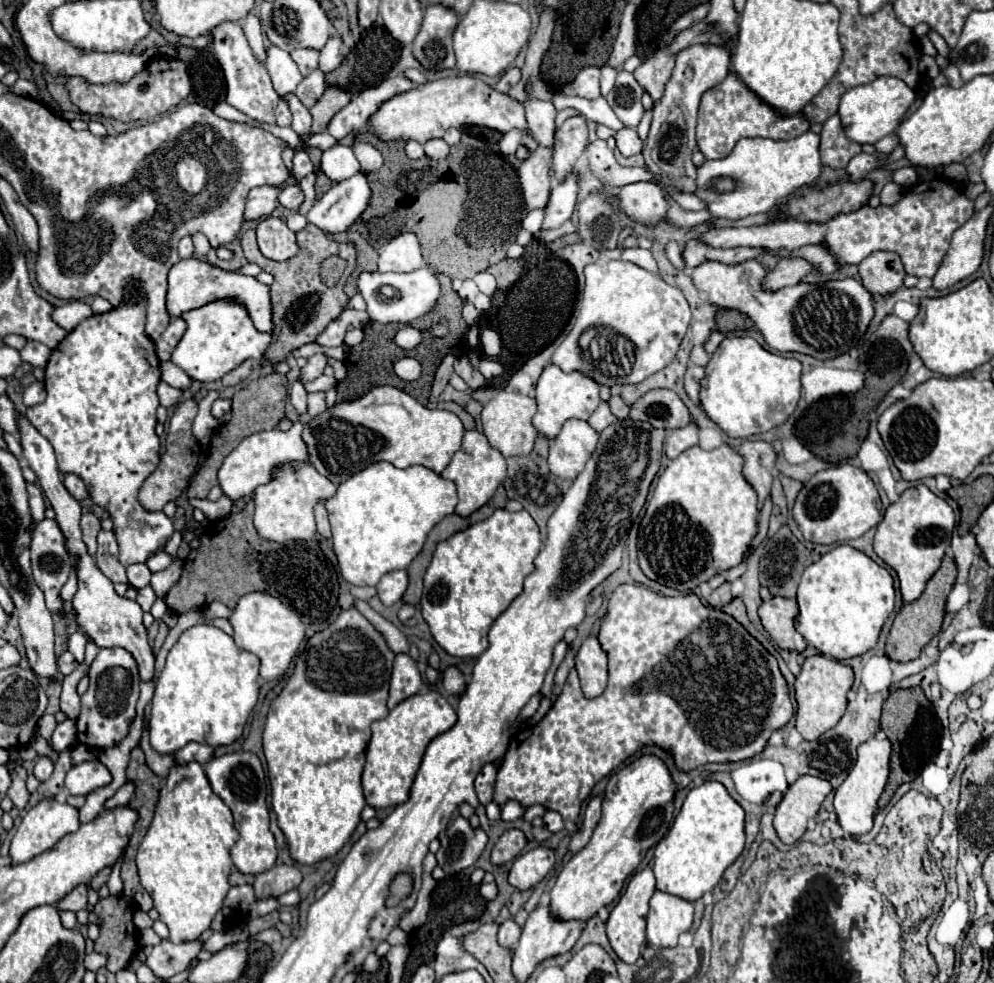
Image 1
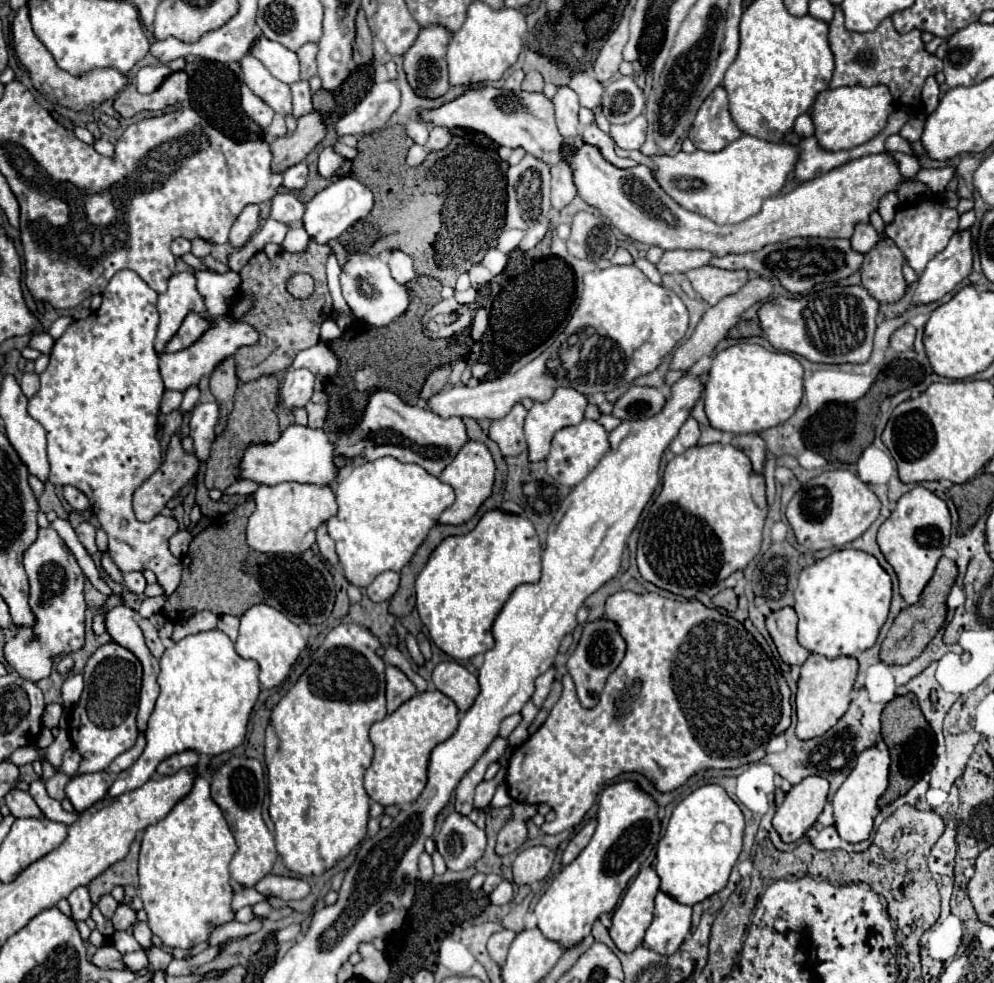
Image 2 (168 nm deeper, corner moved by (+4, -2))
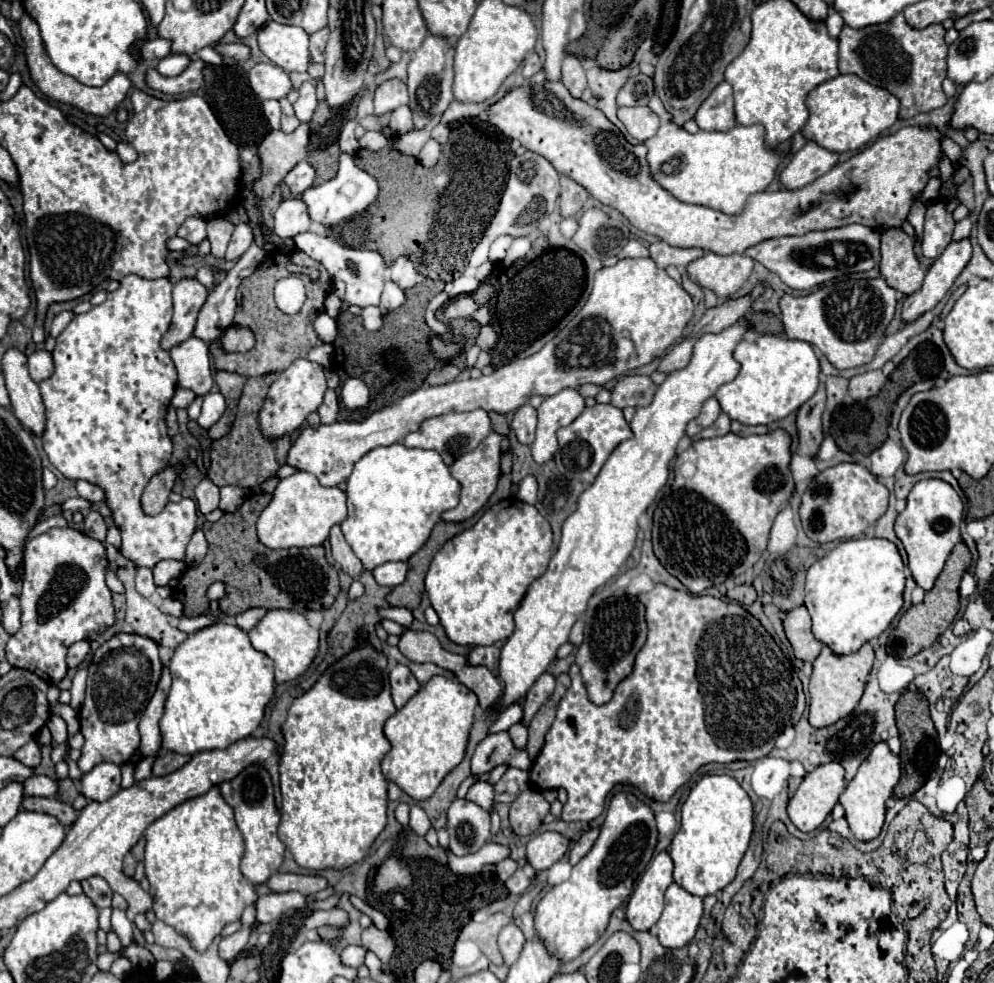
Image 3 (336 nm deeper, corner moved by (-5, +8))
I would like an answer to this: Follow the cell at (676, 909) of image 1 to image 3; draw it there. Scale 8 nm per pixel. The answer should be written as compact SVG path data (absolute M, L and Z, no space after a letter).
M672 883L666 891L666 905L660 921L652 927L652 933L664 947L686 947L700 925L702 899L688 893L680 885Z

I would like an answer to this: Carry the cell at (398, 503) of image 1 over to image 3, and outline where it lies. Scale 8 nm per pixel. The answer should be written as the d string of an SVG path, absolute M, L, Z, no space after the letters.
M400 443L376 447L368 451L364 457L360 457L346 485L348 517L340 527L344 539L368 571L388 561L408 561L426 543L432 527L440 521L440 515L448 509L454 509L460 497L460 483L450 475L450 469L436 451L408 449Z

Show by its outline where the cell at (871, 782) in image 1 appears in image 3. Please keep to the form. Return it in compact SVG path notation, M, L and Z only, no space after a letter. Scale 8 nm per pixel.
M878 743L860 765L856 777L846 785L846 791L840 795L840 805L845 811L843 818L858 841L872 841L880 835L886 815L886 801L892 797L898 779L900 779L900 759L888 749L886 743Z

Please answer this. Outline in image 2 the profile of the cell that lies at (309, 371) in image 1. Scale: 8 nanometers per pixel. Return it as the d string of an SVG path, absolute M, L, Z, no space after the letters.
M289 369L281 387L281 403L287 409L303 407L313 395L315 375L309 369Z

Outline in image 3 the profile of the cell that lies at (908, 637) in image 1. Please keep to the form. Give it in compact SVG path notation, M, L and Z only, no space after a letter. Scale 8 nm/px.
M960 541L960 543L952 549L952 553L950 553L950 557L948 557L948 561L946 561L946 565L944 565L940 577L936 579L936 585L934 585L930 591L926 591L924 601L918 603L918 605L912 605L912 607L900 617L900 621L898 621L898 625L894 627L892 635L894 635L896 639L902 639L902 641L904 641L904 653L890 653L890 655L900 657L900 659L912 657L912 655L920 653L922 649L930 647L930 645L950 627L950 623L954 621L954 617L956 617L956 613L958 613L958 609L960 609L958 585L960 585L960 579L962 579L962 575L964 575L964 571L966 571L968 567L970 567L970 551L968 551L966 543Z

